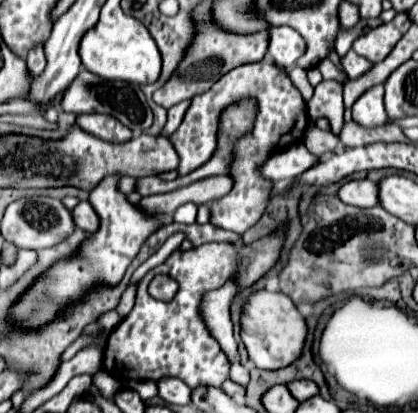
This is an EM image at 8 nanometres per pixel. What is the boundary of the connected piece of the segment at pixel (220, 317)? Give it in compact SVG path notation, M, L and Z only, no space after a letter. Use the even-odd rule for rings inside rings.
M228 279L222 287L208 291L200 301L200 317L208 333L218 341L220 349L226 353L230 363L230 379L244 385L248 383L248 371L240 363L240 353L236 339L232 335L232 321L230 321L230 301L238 291L238 281Z

